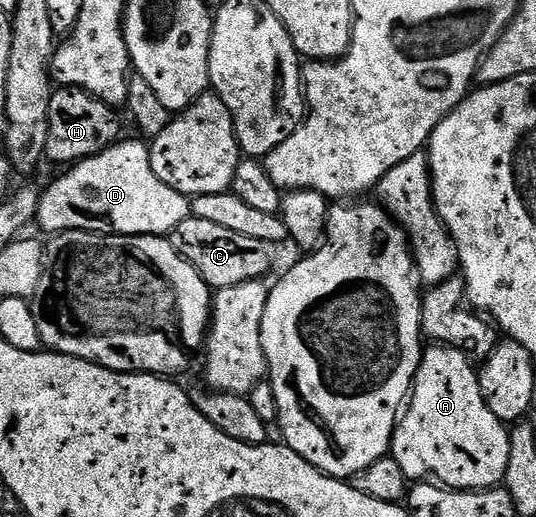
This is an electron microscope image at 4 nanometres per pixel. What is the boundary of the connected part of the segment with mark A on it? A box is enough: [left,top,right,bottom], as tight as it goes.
[391,344,511,490]

